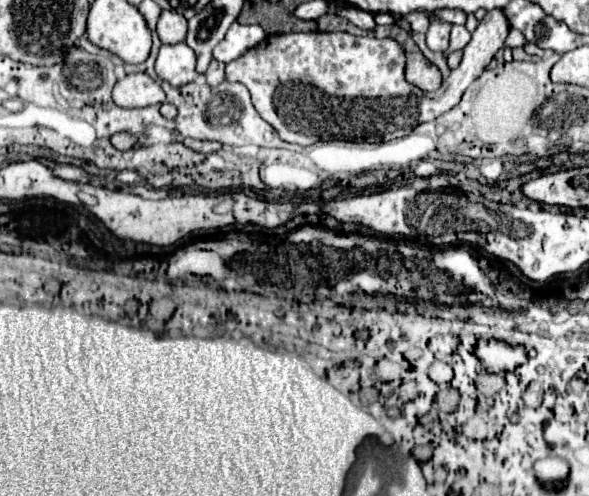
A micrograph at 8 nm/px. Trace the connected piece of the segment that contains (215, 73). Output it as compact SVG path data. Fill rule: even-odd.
M212 60L206 70L206 80L210 86L218 86L220 82L224 82L224 64L218 60Z

